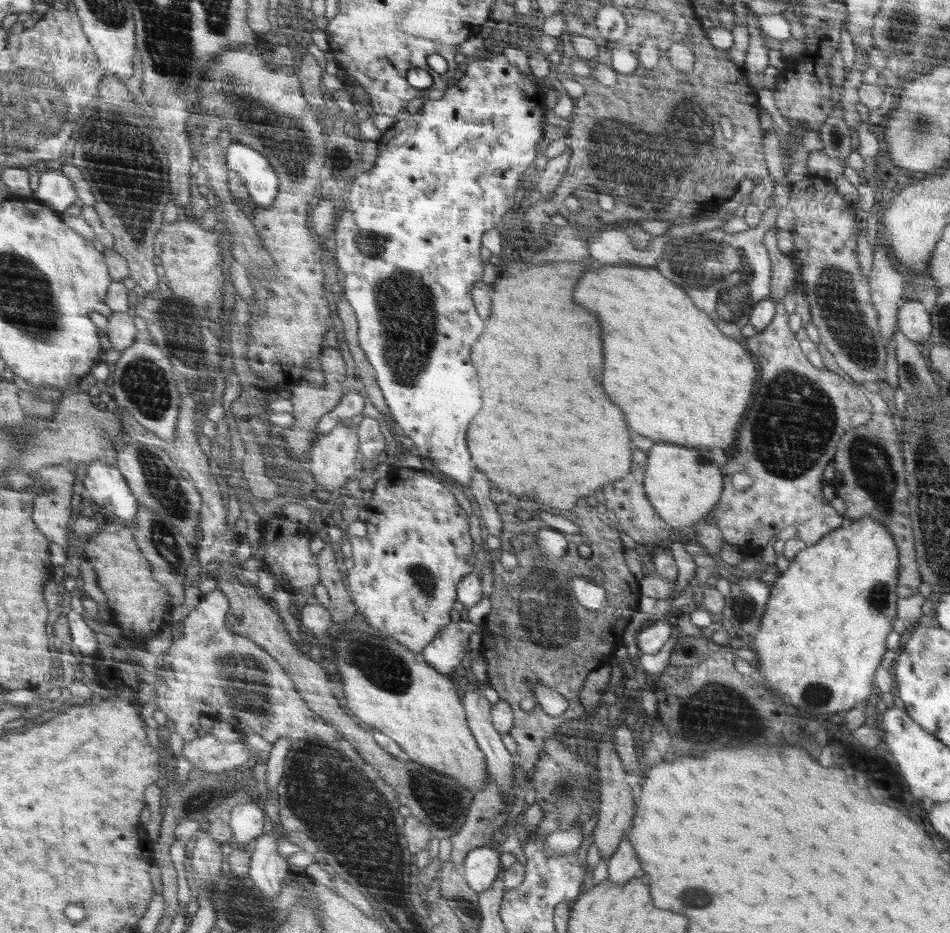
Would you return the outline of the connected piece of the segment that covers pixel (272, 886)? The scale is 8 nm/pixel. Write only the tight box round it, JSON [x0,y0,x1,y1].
[248,827,290,899]

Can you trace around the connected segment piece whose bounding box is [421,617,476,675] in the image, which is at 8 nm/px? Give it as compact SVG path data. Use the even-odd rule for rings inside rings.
M465 617L459 623L452 621L452 624L447 624L440 635L425 648L421 658L438 672L448 675L456 666L467 662L465 647L468 647L468 637L474 630L476 624Z

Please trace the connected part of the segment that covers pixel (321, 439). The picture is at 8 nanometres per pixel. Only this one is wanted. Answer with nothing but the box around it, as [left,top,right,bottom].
[308,422,359,492]

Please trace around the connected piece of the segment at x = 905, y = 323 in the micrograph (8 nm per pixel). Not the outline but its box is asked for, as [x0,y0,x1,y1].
[897,299,931,343]

